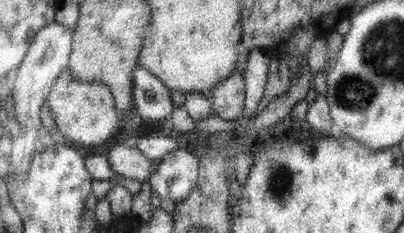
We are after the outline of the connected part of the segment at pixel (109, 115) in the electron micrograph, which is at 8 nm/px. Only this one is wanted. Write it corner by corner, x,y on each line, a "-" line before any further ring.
67,69
46,98
58,128
58,138
81,146
103,146
123,126
112,90
103,82
81,82

